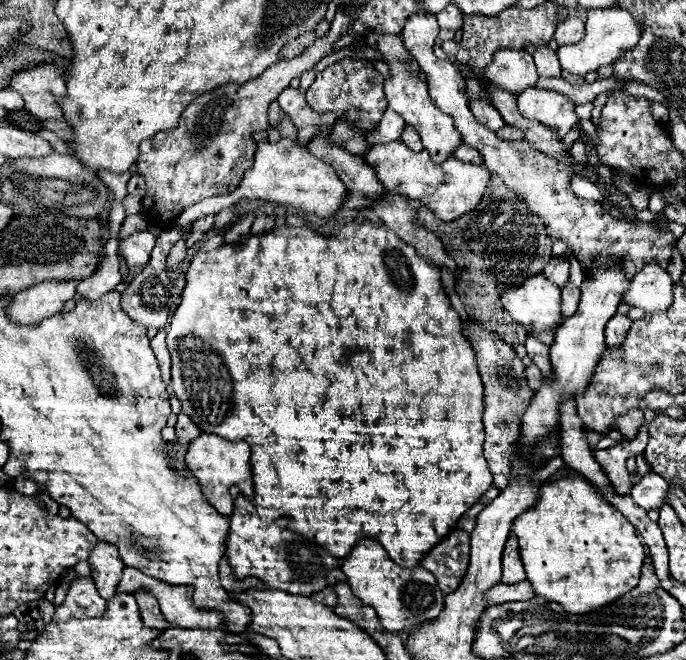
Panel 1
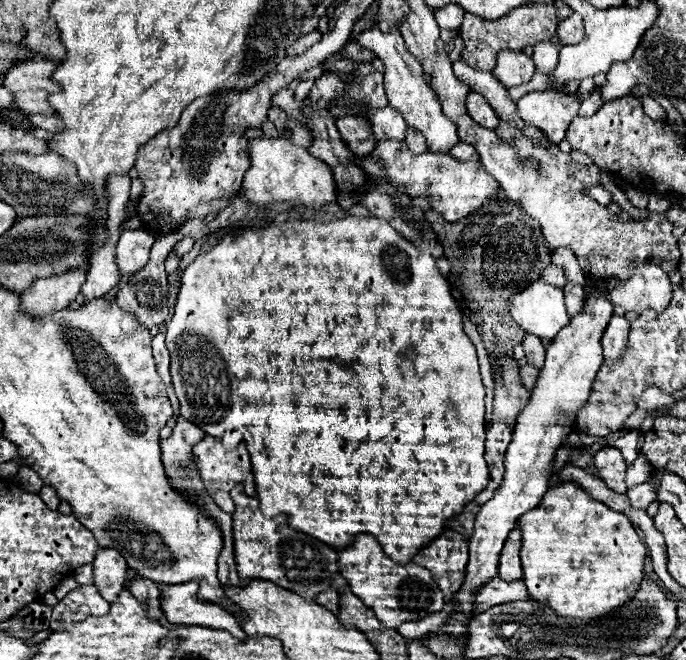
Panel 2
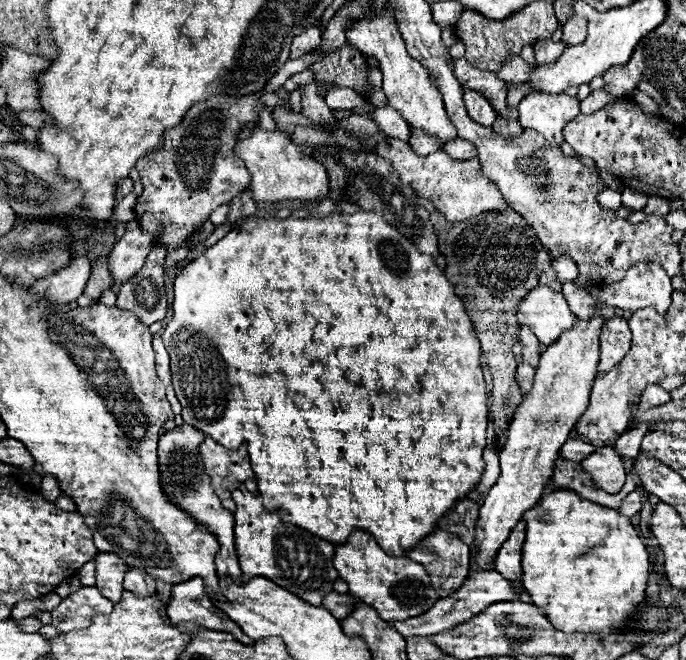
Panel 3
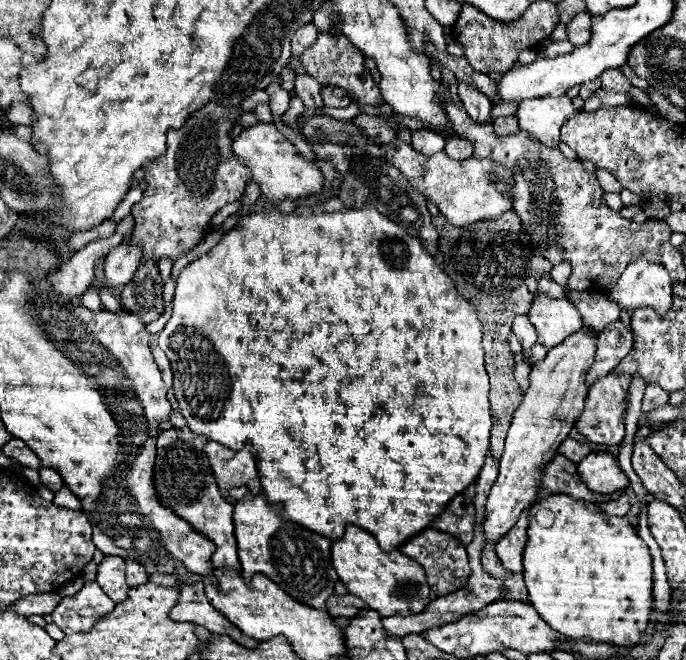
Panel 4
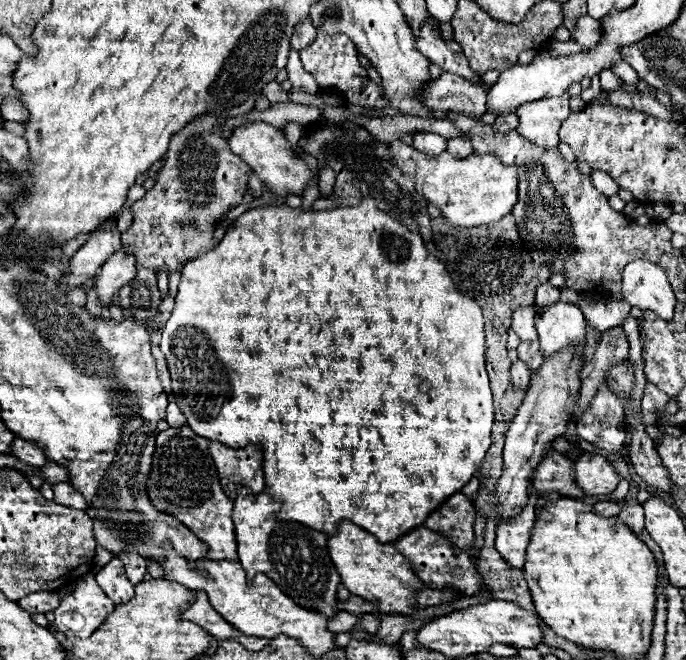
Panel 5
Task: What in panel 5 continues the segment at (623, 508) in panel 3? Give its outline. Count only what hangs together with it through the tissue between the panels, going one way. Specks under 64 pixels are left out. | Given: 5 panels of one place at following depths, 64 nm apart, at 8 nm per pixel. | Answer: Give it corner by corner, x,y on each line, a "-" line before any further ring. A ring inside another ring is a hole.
598,502
598,504
594,504
594,512
598,516
610,518
610,516
616,516
618,514
618,506
614,502

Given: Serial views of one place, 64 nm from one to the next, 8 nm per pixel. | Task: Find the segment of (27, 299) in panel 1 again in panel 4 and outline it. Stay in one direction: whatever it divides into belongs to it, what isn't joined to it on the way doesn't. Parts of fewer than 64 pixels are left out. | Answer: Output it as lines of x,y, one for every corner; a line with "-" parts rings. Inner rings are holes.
120,234
108,236
108,238
98,238
90,244
86,244
82,250
78,250
56,274
52,274
48,280
54,286
54,290
68,300
84,294
94,280
94,268
96,264
108,256
112,248
116,248
122,242

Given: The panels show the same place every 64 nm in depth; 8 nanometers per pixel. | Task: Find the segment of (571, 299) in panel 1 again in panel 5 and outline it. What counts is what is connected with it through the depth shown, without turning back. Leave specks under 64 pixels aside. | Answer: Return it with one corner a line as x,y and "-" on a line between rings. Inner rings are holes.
582,296
578,306
584,312
586,322
596,328
598,332
606,332
614,326
622,326
624,320
630,316
632,306
624,302
612,302
604,298
594,298
594,296

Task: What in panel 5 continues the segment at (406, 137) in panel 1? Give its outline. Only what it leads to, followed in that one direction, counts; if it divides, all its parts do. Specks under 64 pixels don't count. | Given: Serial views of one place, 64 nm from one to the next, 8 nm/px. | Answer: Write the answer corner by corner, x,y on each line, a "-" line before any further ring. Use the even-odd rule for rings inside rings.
420,132
420,134
414,134
412,146
426,156
438,156
440,152
446,150
446,140
442,136
432,134
432,132

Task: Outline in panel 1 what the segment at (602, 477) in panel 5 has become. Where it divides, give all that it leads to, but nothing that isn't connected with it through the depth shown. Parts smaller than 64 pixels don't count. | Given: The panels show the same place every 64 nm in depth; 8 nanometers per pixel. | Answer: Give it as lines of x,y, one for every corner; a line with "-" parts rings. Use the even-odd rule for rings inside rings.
644,422
644,426
640,428
640,432
636,434
636,438
626,444
626,446
612,446
612,448
606,448
606,450
596,450
594,452
594,458
596,462
604,468
604,474
608,476
612,488
618,492
618,494
628,494
632,484
628,480
628,470
626,470
626,458
632,456
632,454
642,454
644,448
646,448
646,442
648,442
648,424

